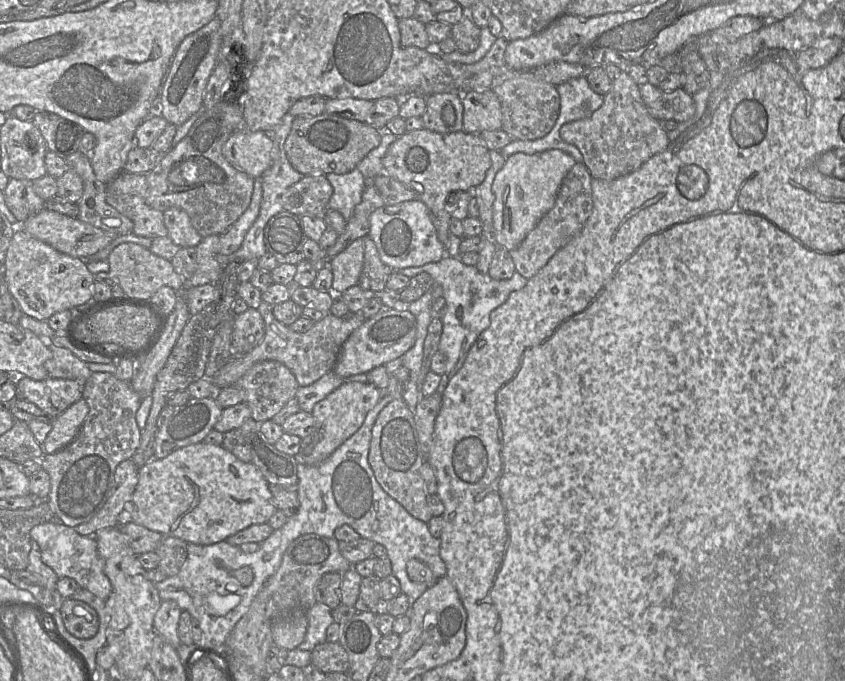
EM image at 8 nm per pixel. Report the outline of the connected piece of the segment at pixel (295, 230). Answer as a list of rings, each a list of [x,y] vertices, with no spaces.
[[[284,209],[272,216],[264,227],[266,249],[279,264],[297,265],[304,260],[303,245],[307,238],[301,216]]]

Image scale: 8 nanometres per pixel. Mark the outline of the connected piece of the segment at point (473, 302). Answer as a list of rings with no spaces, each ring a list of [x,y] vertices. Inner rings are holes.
[[[447,254],[438,262],[403,268],[396,272],[409,278],[427,272],[443,288],[446,306],[441,313],[442,334],[439,351],[446,356],[448,380],[461,369],[471,346],[478,336],[489,327],[491,312],[502,305],[511,292],[522,289],[528,281],[518,272],[515,272],[508,280],[494,280],[488,274],[480,273],[476,266],[464,264],[460,257],[452,257]]]

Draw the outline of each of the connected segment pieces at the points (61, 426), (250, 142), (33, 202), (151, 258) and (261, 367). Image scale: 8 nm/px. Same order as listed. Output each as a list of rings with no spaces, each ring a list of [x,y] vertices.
[[[82,397],[54,418],[53,428],[42,444],[44,454],[53,454],[69,445],[78,435],[88,412],[89,406]]]
[[[246,129],[231,135],[223,145],[222,153],[236,169],[256,179],[270,167],[273,147],[268,132]]]
[[[10,178],[3,195],[20,224],[45,209],[45,200],[36,194],[31,180]]]
[[[124,242],[116,246],[108,256],[109,278],[119,284],[127,297],[151,299],[163,286],[181,290],[184,278],[179,275],[170,260],[164,259],[137,243]]]
[[[273,360],[256,363],[234,385],[244,391],[244,402],[257,422],[272,420],[300,387],[294,374]]]

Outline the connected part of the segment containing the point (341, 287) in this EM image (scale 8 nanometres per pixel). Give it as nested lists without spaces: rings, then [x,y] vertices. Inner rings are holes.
[[[365,239],[354,240],[342,252],[331,258],[329,267],[333,274],[331,289],[334,293],[343,293],[358,285],[364,265]]]

